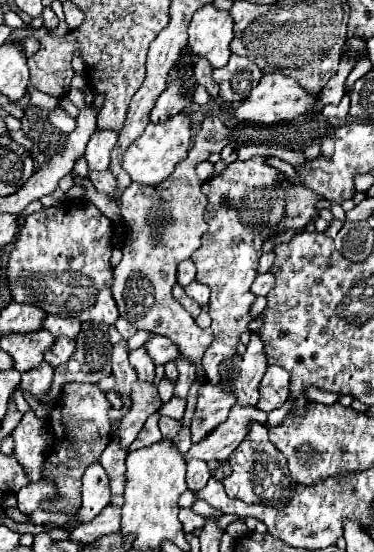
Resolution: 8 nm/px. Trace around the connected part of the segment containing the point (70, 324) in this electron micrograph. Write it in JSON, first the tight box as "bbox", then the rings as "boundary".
{"bbox":[43,315,81,339],"boundary":[[[49,315],[49,317],[43,321],[43,329],[47,329],[53,337],[65,335],[65,337],[75,339],[77,333],[79,333],[79,327],[81,327],[81,323],[75,321],[75,317],[57,317],[57,315]]]}

